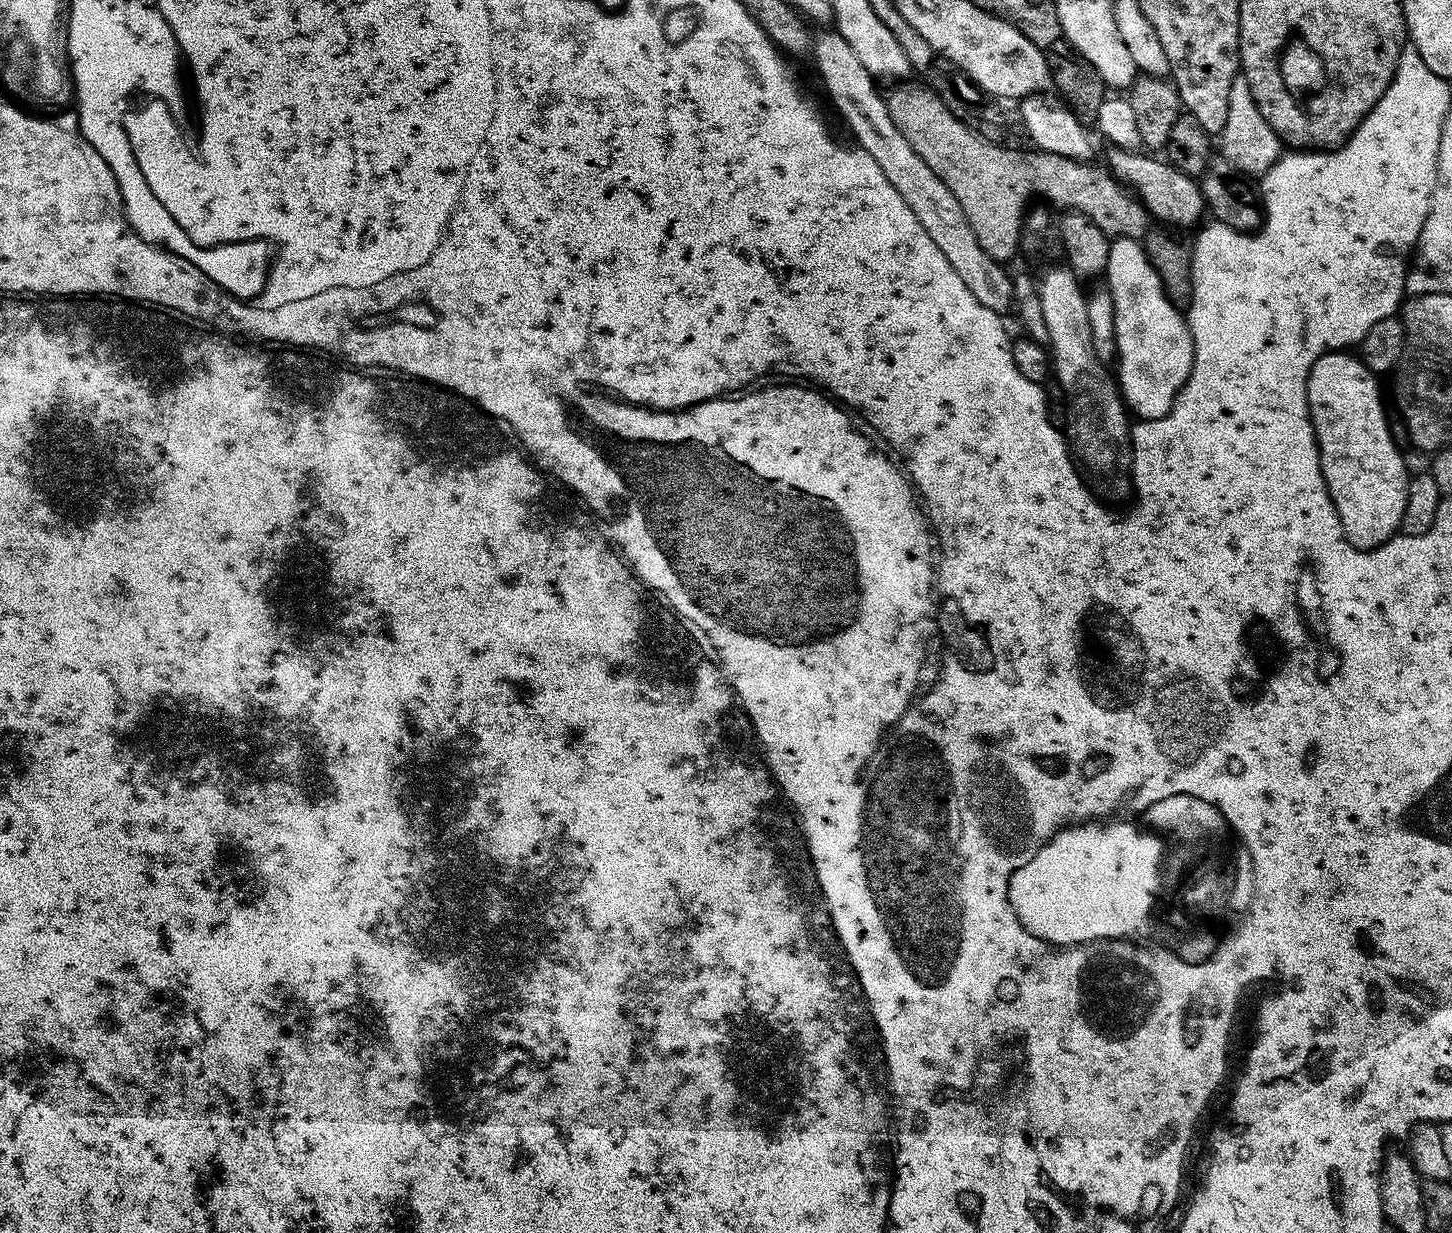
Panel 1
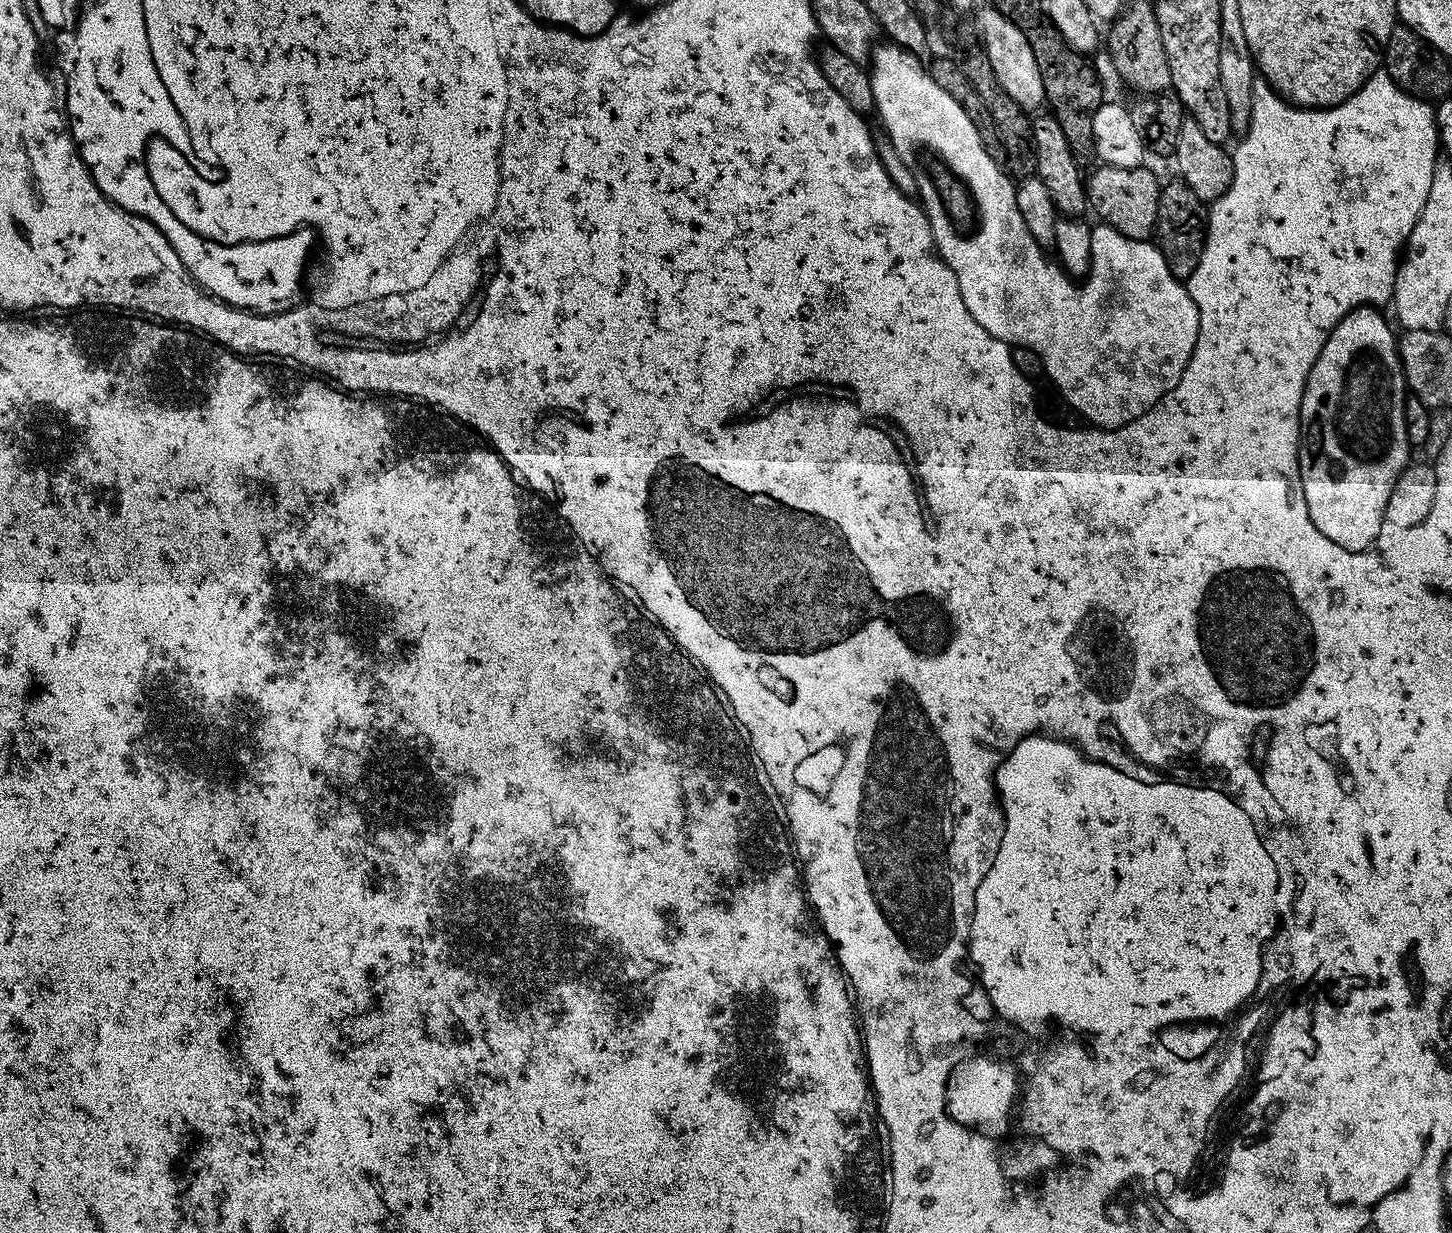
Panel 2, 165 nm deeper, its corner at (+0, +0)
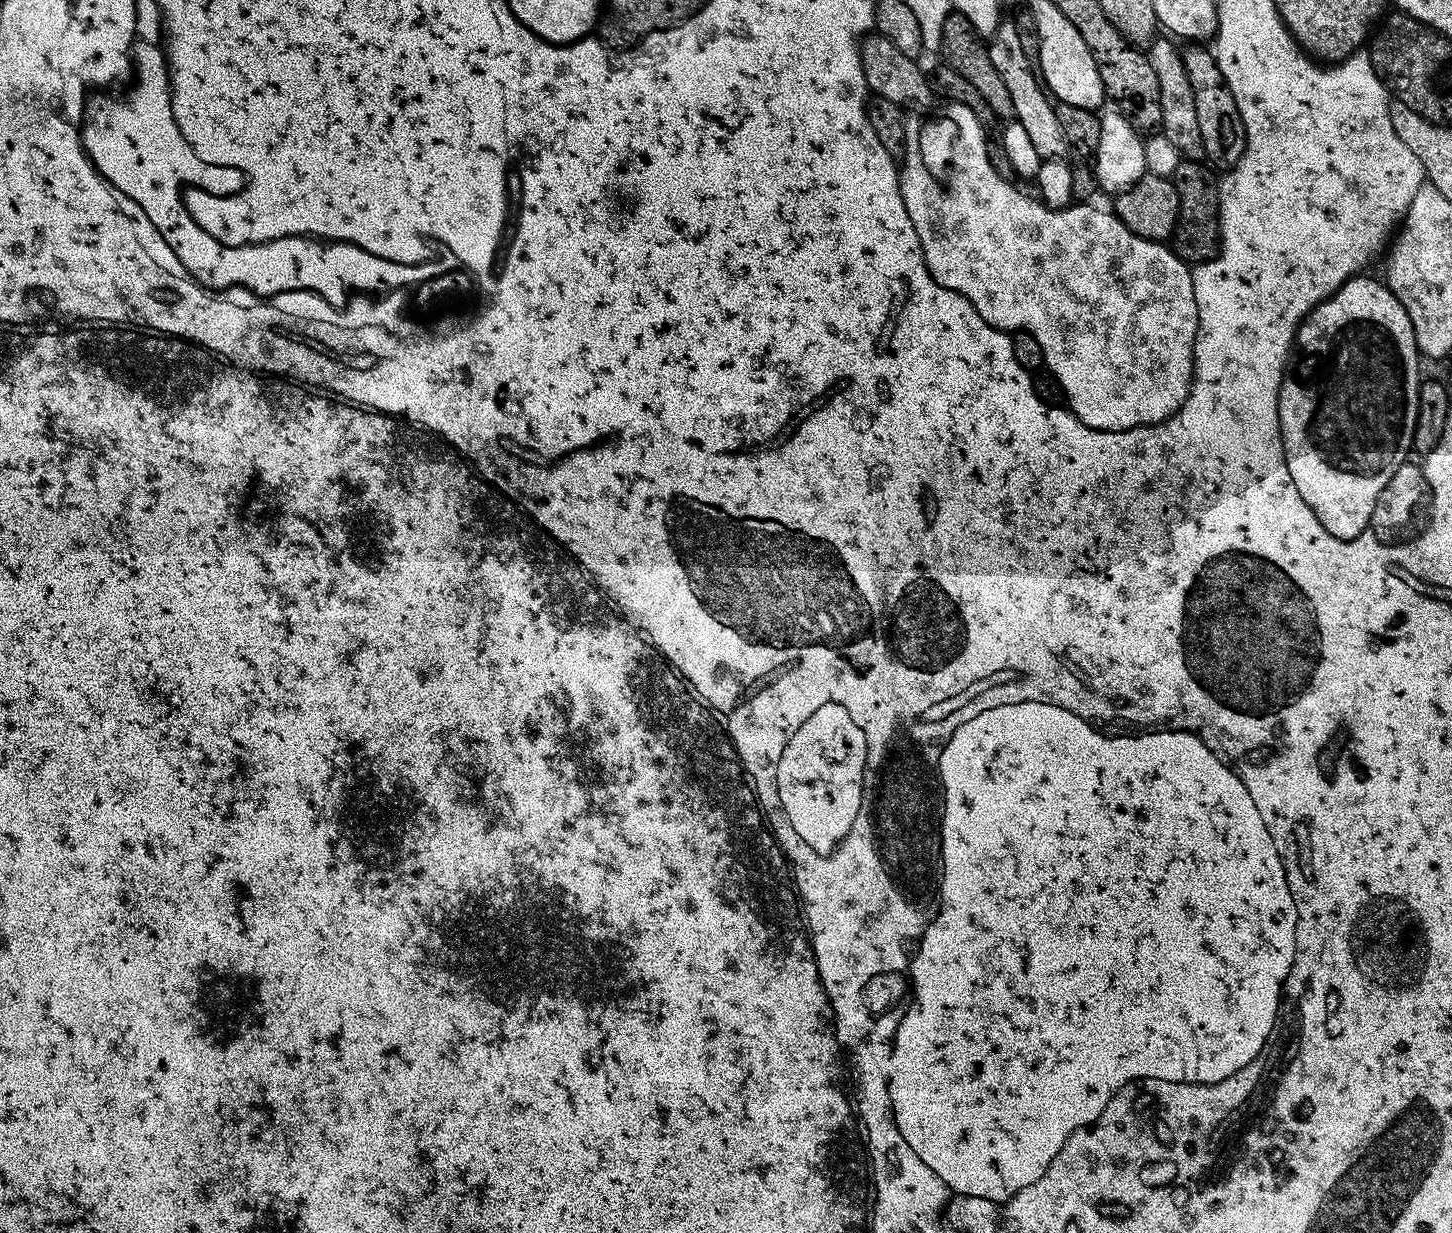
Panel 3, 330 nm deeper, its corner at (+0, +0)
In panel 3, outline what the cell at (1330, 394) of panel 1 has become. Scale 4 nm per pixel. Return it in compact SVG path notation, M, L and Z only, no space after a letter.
M1357 274L1351 280L1345 282L1333 296L1328 296L1316 305L1300 322L1296 330L1296 339L1292 345L1288 357L1288 367L1284 374L1284 381L1278 394L1278 422L1280 423L1280 437L1284 443L1284 457L1286 466L1290 470L1290 478L1294 478L1294 486L1298 486L1298 494L1302 494L1302 502L1314 510L1318 522L1326 526L1334 538L1352 540L1355 536L1361 536L1369 531L1372 515L1374 514L1374 502L1378 502L1378 494L1390 482L1394 470L1402 466L1409 459L1412 452L1412 439L1414 438L1414 418L1418 414L1418 390L1422 373L1420 373L1422 357L1416 349L1414 338L1414 326L1410 326L1410 314L1398 302L1398 298L1388 289L1387 283L1371 280L1368 274Z

